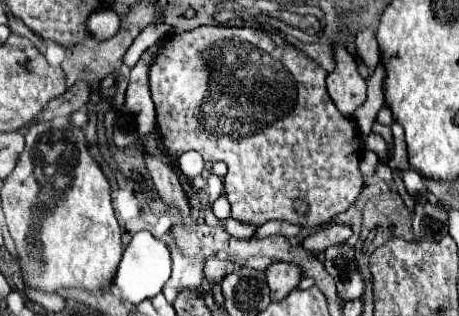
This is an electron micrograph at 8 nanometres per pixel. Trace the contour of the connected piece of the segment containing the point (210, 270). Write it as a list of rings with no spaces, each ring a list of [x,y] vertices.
[[[209,256],[207,264],[205,264],[205,276],[211,282],[221,282],[223,274],[231,274],[231,270],[235,270],[235,264],[231,264],[229,260],[223,260],[219,256]]]

